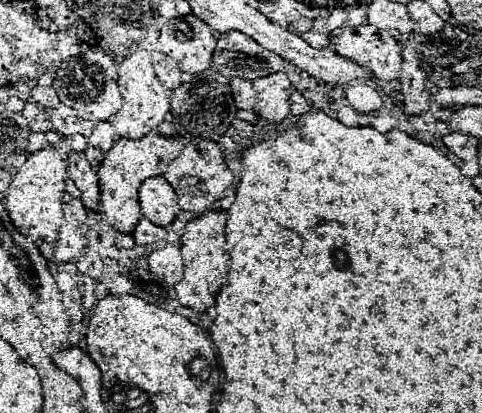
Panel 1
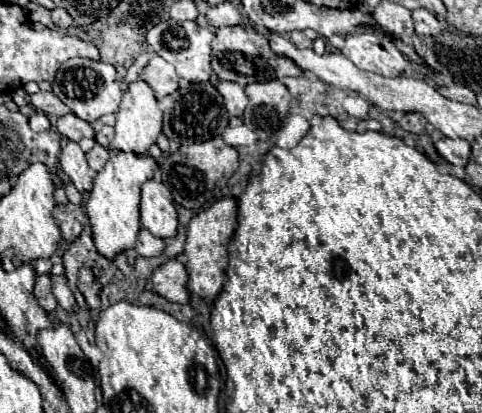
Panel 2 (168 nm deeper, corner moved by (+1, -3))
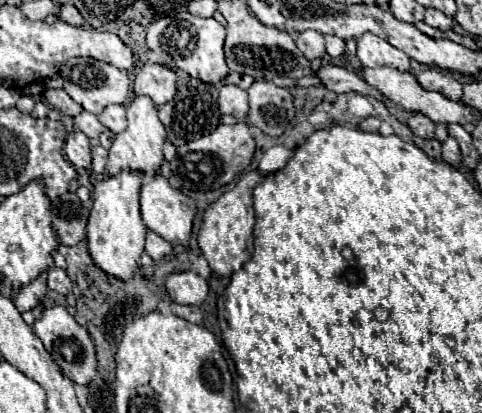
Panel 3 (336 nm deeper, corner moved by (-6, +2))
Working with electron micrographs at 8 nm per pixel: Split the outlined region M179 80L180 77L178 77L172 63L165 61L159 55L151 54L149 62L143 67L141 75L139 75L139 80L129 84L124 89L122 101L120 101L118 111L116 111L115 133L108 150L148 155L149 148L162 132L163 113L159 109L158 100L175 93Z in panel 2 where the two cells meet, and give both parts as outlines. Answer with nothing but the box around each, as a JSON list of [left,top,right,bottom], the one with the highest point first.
[[139,54,180,100],[108,80,163,155]]

